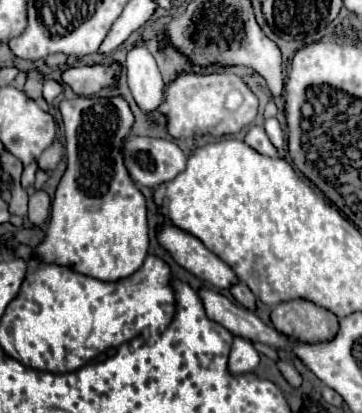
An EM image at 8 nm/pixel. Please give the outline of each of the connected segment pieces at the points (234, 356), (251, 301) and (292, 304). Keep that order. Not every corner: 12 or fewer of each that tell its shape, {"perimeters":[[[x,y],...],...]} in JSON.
{"perimeters":[[[234,337],[228,363],[234,375],[250,373],[260,355],[250,341]],[[246,283],[234,285],[230,293],[242,307],[256,311],[256,295]],[[306,299],[278,303],[272,325],[298,341],[328,341],[338,317]]]}

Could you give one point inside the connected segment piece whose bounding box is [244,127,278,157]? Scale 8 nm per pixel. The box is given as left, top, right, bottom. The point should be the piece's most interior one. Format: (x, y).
(257, 139)

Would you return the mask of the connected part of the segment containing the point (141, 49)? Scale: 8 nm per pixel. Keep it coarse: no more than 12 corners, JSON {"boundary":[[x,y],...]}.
{"boundary":[[144,45],[126,55],[128,87],[144,113],[162,101],[164,81]]}

